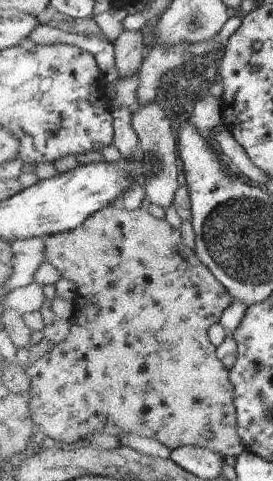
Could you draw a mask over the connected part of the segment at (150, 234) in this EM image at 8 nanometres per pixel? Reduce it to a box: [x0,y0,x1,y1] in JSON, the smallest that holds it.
[28,206,246,457]

